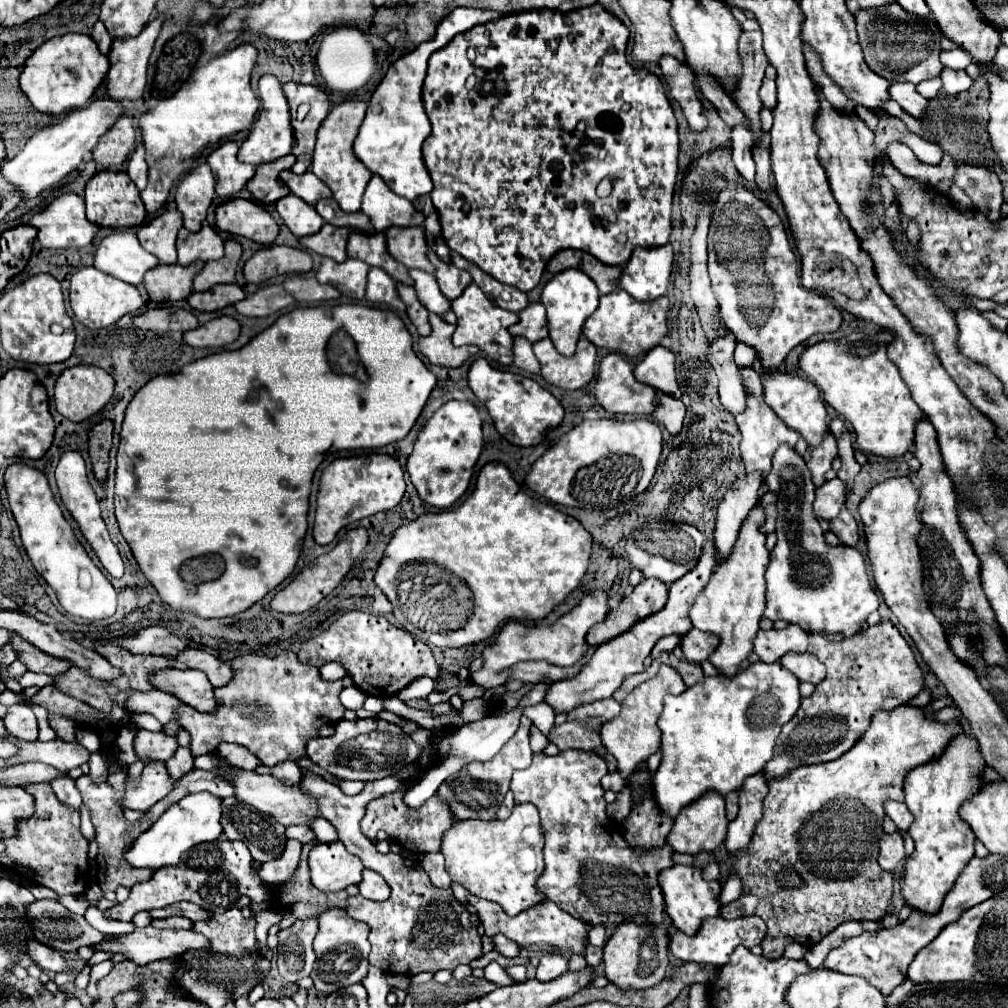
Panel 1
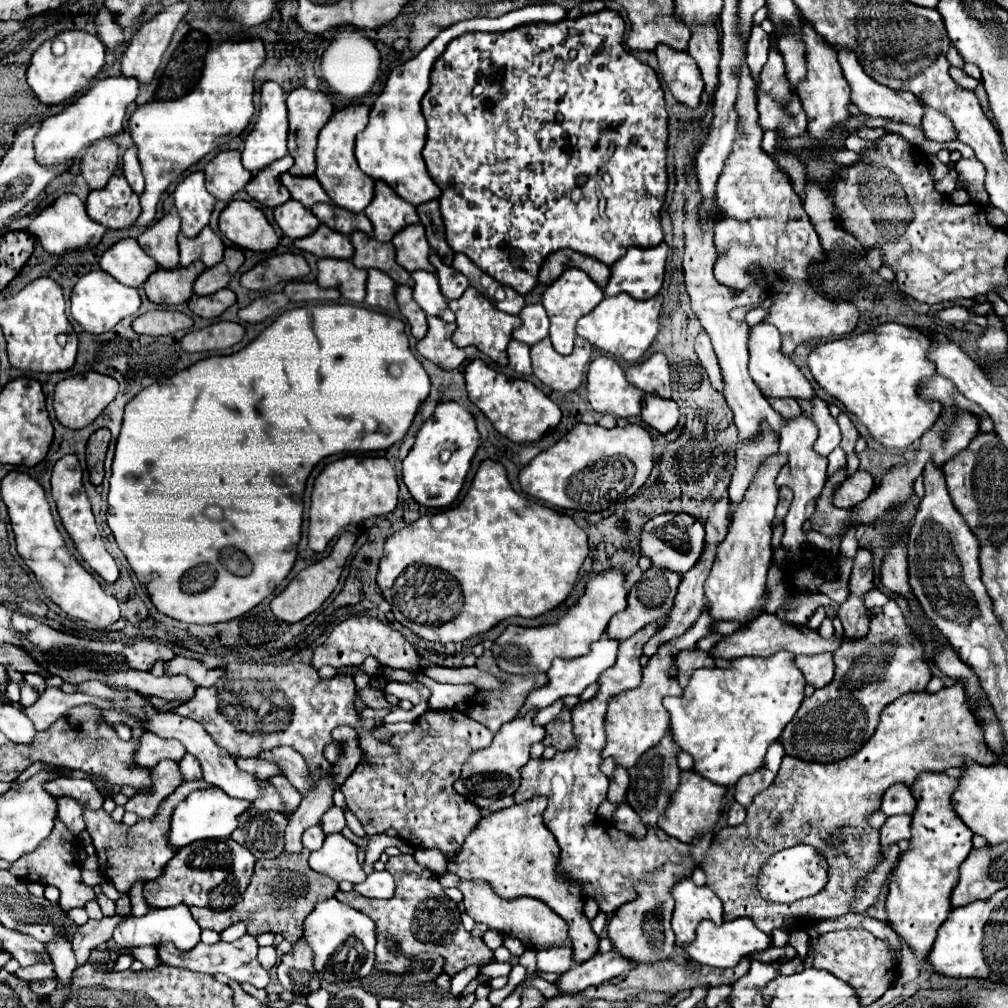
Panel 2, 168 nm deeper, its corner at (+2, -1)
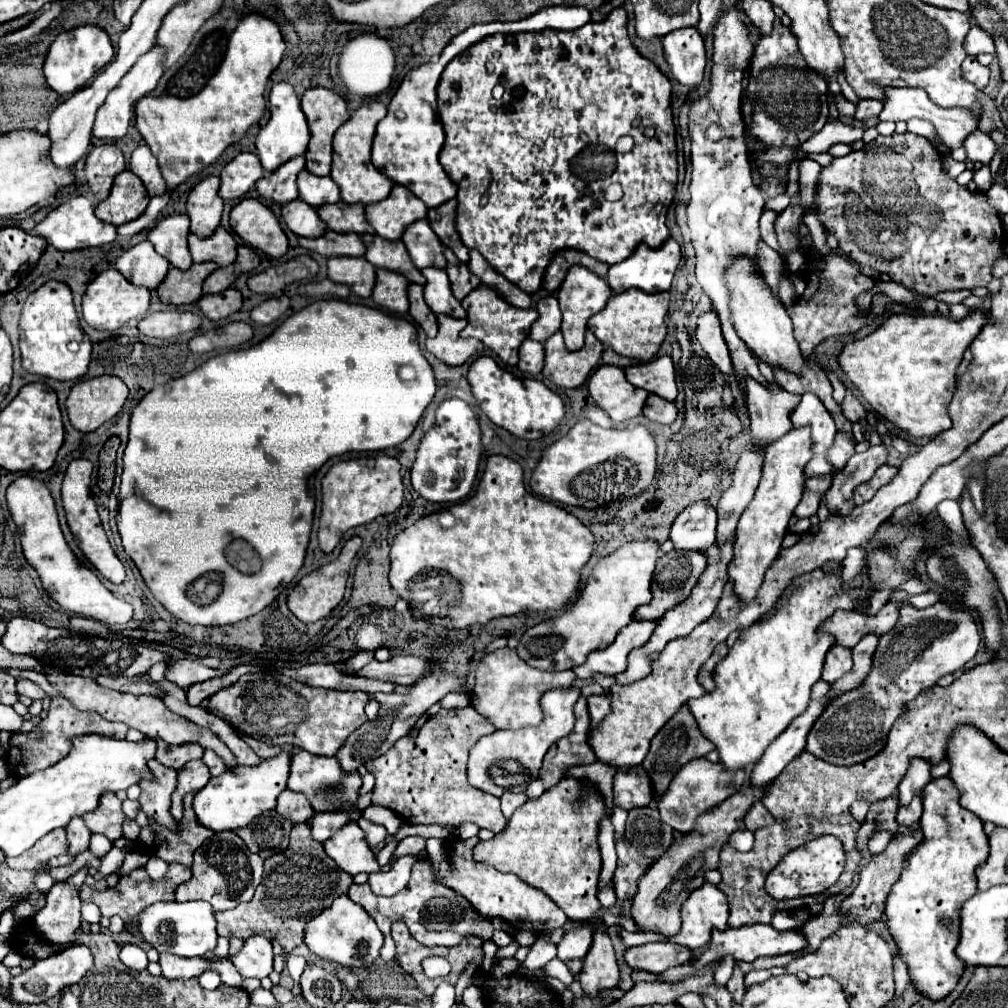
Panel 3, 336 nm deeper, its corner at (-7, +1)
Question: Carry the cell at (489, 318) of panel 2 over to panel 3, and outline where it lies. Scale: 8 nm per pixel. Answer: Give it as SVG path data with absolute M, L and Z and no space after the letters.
M481 284L479 288L475 288L463 302L463 308L467 310L467 320L469 324L461 330L463 338L477 338L481 340L487 348L491 348L505 364L515 366L519 362L519 346L521 342L529 336L529 328L531 324L537 320L537 310L535 308L517 308L511 306L509 302L505 302L505 298L501 298L495 290L491 290L489 286Z

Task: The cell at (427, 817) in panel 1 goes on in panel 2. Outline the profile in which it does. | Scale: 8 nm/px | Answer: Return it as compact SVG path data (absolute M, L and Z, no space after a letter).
M452 708L452 710L428 710L424 712L416 722L414 730L408 734L394 734L390 738L390 744L400 750L396 756L378 758L370 764L359 764L354 772L346 778L341 786L348 808L352 814L360 820L366 834L382 834L386 830L396 830L396 834L410 844L412 848L436 848L444 856L454 854L468 832L478 824L482 818L480 808L476 808L472 802L468 802L464 796L460 796L452 784L460 776L462 764L468 760L472 752L478 752L486 748L492 742L492 732L472 720L468 714Z

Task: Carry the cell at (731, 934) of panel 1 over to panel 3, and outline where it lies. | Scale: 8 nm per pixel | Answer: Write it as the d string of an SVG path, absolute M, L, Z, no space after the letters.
M753 924L753 926L741 926L741 928L727 928L727 930L713 930L711 934L711 944L709 950L695 960L695 968L705 968L709 962L723 958L725 954L733 954L735 960L741 962L753 962L755 958L761 956L781 956L781 954L799 954L805 952L809 946L807 938L799 930L785 930L779 932L771 924Z

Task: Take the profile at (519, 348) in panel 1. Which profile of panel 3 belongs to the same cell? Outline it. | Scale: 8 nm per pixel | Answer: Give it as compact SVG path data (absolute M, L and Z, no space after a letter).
M527 338L519 348L519 370L537 376L545 366L545 350L541 342Z

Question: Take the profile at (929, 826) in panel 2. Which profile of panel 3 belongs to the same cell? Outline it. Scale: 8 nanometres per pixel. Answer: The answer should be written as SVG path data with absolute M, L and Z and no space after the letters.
M947 776L935 778L923 788L923 816L919 822L923 830L923 842L911 852L899 882L891 888L885 900L885 924L897 944L897 954L907 964L913 988L925 998L939 1002L955 990L965 970L965 962L961 962L955 954L959 942L959 914L963 902L977 892L975 868L987 860L989 840L983 832L983 822L973 812L959 806L959 792Z

